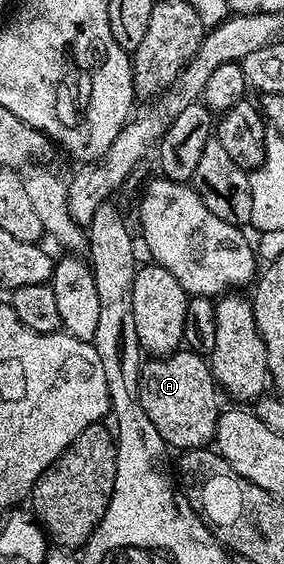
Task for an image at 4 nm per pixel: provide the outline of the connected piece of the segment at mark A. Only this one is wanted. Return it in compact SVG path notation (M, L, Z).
M183 347L168 357L151 359L139 374L139 398L145 415L157 427L157 435L175 451L202 449L215 439L221 412L221 390L215 383L208 358Z

